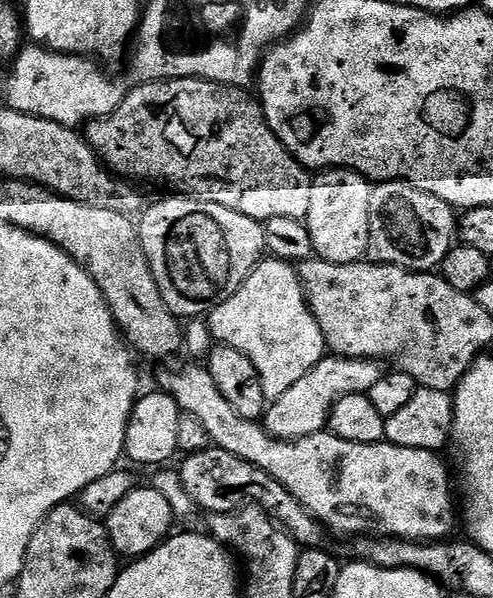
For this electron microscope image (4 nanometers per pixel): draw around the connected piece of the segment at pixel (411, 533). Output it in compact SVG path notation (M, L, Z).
M208 367L201 368L181 368L177 373L165 372L161 376L160 391L168 392L170 396L175 398L175 402L181 408L182 412L187 414L195 414L195 418L199 418L199 422L203 422L203 426L207 426L207 434L211 434L213 444L218 448L227 450L231 454L235 454L239 458L243 458L247 462L251 462L255 466L259 466L259 470L263 470L271 478L275 478L275 482L279 482L291 493L291 495L299 501L305 509L308 510L320 524L325 525L330 533L333 532L337 536L349 536L348 538L380 538L382 536L391 536L398 540L419 540L422 542L445 542L454 535L453 532L453 512L455 516L455 496L449 493L449 480L451 484L451 472L440 459L442 458L436 452L428 452L427 450L411 450L403 446L395 446L388 442L380 444L356 444L355 442L347 442L343 438L333 435L332 432L326 430L316 432L307 438L299 438L298 440L276 440L265 431L264 427L258 421L244 420L239 418L239 414L235 414L235 410L231 410L231 406L227 403L227 398L223 398L223 394L219 394L219 386L215 386L215 378L211 378Z

